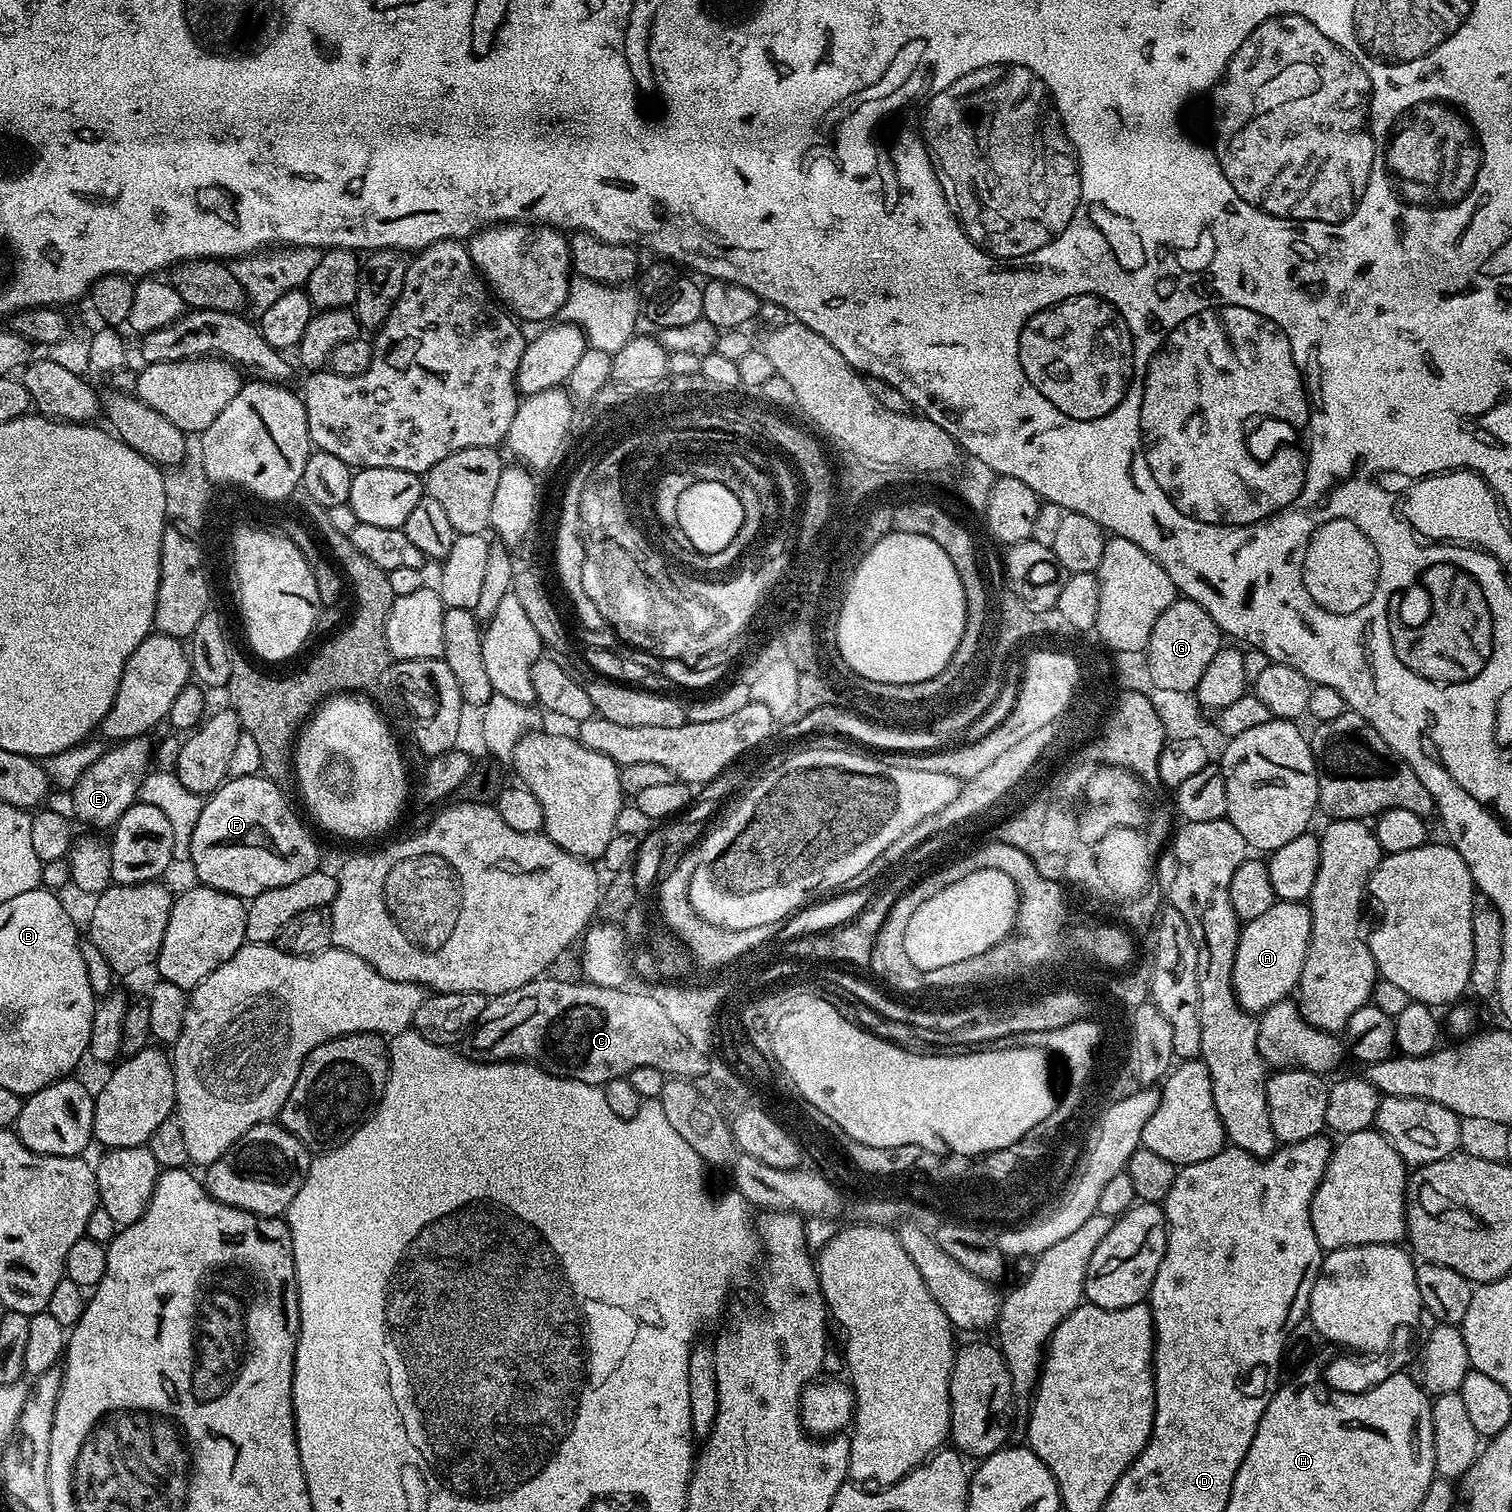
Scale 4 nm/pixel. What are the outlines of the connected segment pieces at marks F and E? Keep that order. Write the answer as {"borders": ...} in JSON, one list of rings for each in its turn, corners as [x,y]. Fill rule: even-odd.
{"borders":[[[[263,774],[254,776],[232,776],[224,781],[215,792],[211,793],[205,799],[202,814],[198,814],[198,822],[192,831],[190,838],[190,846],[186,849],[186,856],[192,859],[192,868],[196,871],[196,876],[201,885],[206,888],[217,888],[223,892],[229,892],[235,896],[239,896],[241,900],[247,902],[253,900],[258,894],[262,894],[266,890],[274,890],[274,886],[290,886],[290,882],[298,882],[298,878],[306,878],[306,874],[317,871],[321,867],[320,864],[320,848],[316,845],[314,837],[308,833],[308,828],[292,813],[292,808],[288,805],[288,800],[284,797],[285,789],[281,785],[275,784],[273,780],[268,779]]],[[[142,738],[123,740],[109,748],[112,749],[103,751],[101,756],[83,772],[70,794],[77,816],[75,819],[94,830],[114,828],[122,814],[137,801],[140,783],[147,775],[152,760],[151,743],[146,743]]]]}

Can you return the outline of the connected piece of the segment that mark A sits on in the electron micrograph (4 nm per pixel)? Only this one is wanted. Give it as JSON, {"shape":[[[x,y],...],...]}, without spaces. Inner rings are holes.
{"shape":[[[1282,900],[1272,904],[1270,910],[1266,910],[1266,914],[1258,914],[1258,918],[1247,921],[1241,927],[1232,963],[1232,995],[1236,997],[1236,1003],[1243,1011],[1249,1014],[1263,1014],[1272,1004],[1279,1003],[1286,992],[1291,993],[1295,989],[1308,953],[1311,929],[1312,915],[1307,903],[1294,900]]]}

